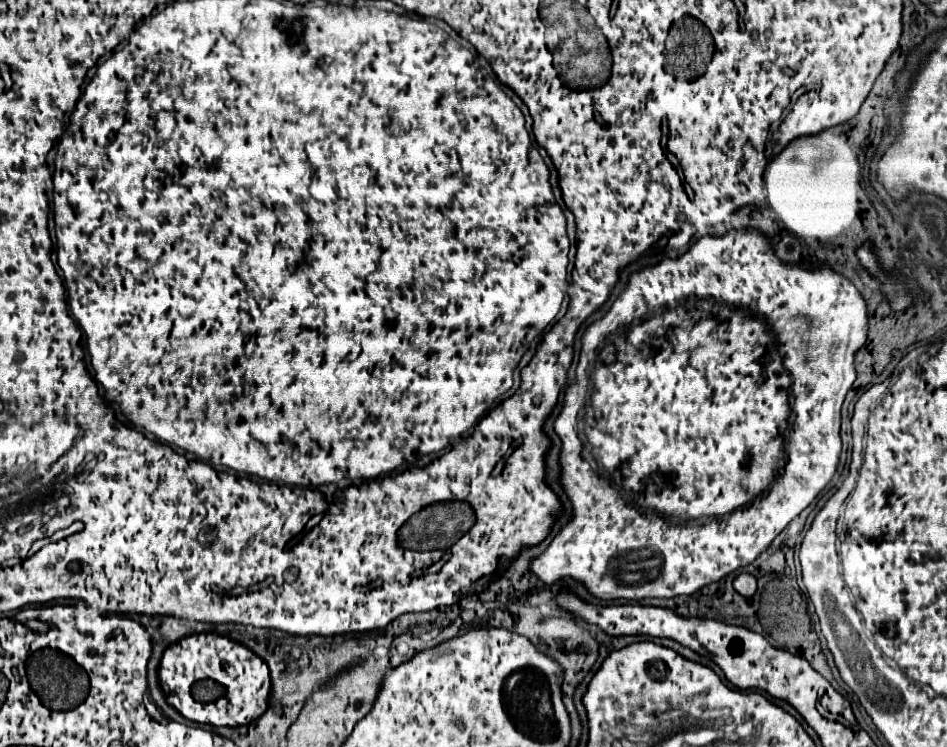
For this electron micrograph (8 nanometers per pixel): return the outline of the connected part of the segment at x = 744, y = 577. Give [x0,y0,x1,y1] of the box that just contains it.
[734,573,756,597]

